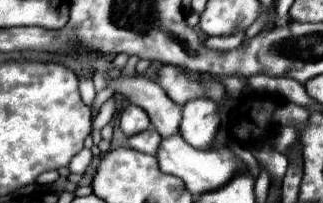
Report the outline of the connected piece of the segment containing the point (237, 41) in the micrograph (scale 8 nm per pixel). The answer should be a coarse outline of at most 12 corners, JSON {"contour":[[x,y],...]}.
{"contour":[[245,31],[227,37],[209,37],[213,49],[235,49],[243,43]]}

